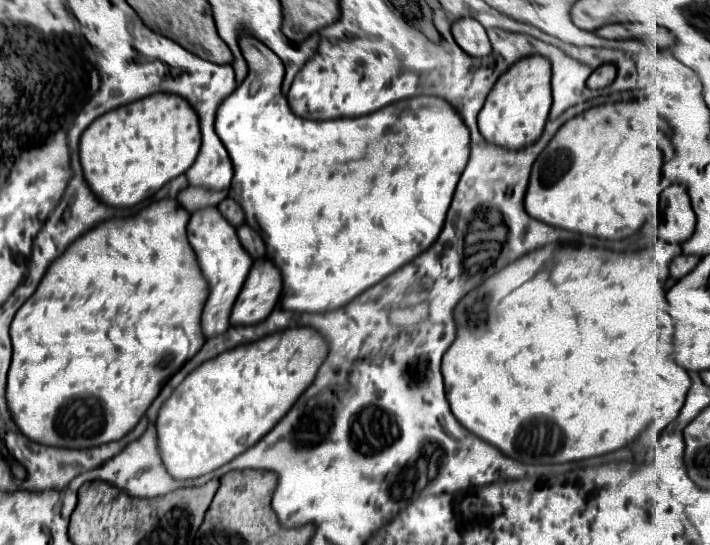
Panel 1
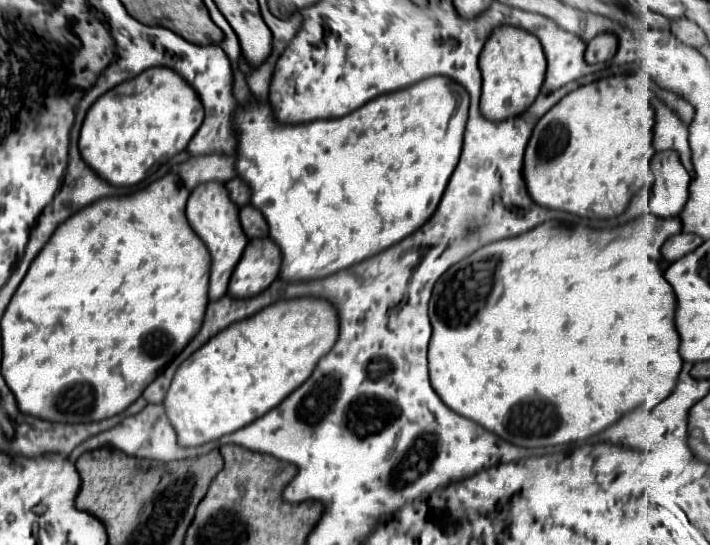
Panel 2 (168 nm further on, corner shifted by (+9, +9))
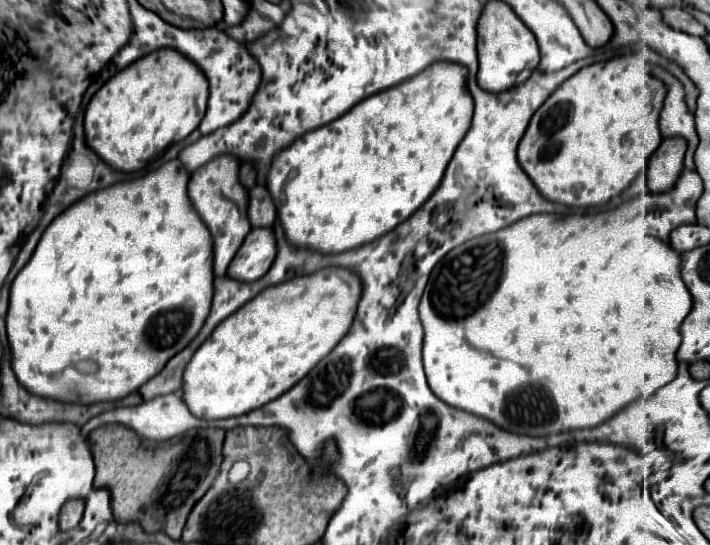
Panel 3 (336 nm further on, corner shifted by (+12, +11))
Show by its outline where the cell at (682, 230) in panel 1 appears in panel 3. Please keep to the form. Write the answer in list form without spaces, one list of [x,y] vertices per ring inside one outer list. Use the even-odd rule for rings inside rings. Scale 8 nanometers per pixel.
[[[666,137],[660,143],[660,149],[652,153],[648,165],[644,167],[648,191],[664,193],[672,189],[672,183],[680,177],[684,169],[686,141],[684,137]]]

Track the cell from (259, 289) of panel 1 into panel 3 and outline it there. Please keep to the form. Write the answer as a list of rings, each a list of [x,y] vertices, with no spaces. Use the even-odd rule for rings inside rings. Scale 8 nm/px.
[[[252,229],[228,267],[228,277],[238,281],[260,279],[276,257],[276,237],[272,229]]]

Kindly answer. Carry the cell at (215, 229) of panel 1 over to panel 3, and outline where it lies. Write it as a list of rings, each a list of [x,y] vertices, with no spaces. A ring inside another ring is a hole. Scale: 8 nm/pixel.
[[[218,157],[216,161],[208,161],[204,169],[196,169],[188,183],[190,199],[214,237],[214,275],[218,277],[226,275],[232,257],[252,229],[252,225],[248,225],[248,191],[238,179],[238,167],[240,161],[232,161],[232,157]]]

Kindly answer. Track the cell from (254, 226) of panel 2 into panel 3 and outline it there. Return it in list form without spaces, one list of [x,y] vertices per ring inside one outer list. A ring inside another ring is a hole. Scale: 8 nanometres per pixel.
[[[256,185],[250,189],[250,207],[248,217],[252,227],[272,227],[276,219],[276,205],[266,185]]]

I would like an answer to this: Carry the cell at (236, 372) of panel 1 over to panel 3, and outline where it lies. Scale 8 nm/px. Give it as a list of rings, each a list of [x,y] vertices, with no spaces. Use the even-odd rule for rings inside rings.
[[[340,267],[320,269],[312,275],[296,277],[296,281],[284,281],[284,285],[272,285],[272,289],[258,293],[248,305],[224,319],[194,353],[184,371],[182,387],[188,409],[202,419],[228,419],[258,409],[286,393],[348,333],[360,293],[360,277],[352,275],[350,269]]]

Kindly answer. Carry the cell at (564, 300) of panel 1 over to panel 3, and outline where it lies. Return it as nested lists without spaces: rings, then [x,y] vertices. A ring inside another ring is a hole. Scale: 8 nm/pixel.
[[[610,211],[594,215],[566,215],[566,219],[562,215],[546,215],[546,213],[524,217],[510,227],[474,237],[458,245],[444,257],[444,261],[440,261],[432,269],[430,281],[420,301],[420,321],[424,327],[424,351],[422,351],[424,371],[428,385],[436,397],[440,397],[444,403],[452,407],[490,419],[492,423],[500,425],[506,431],[546,437],[568,429],[596,427],[606,419],[610,419],[624,405],[638,399],[642,395],[642,387],[646,385],[646,381],[648,395],[652,395],[656,387],[662,387],[670,383],[672,377],[676,377],[678,371],[676,351],[682,343],[680,323],[692,309],[692,295],[680,277],[682,253],[676,253],[672,245],[660,241],[658,237],[646,237],[644,233],[628,237],[626,233],[618,233],[622,221],[616,217],[608,219],[608,213]]]

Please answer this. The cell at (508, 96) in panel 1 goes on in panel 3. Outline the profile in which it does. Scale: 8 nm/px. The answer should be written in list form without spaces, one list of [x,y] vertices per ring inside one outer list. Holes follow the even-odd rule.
[[[488,1],[482,9],[482,15],[476,23],[478,33],[478,85],[484,91],[500,93],[506,91],[530,77],[530,73],[538,67],[540,53],[538,43],[532,31],[516,17],[512,7],[504,1]]]

